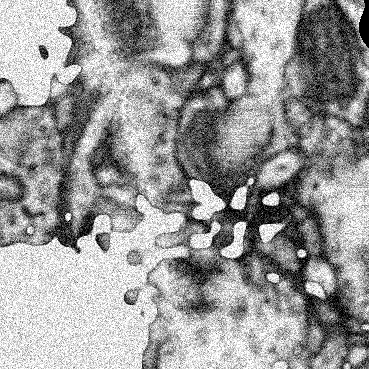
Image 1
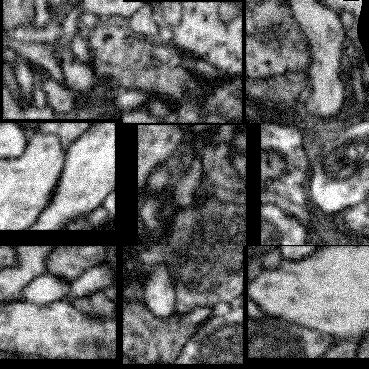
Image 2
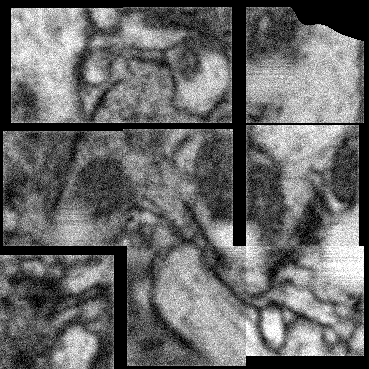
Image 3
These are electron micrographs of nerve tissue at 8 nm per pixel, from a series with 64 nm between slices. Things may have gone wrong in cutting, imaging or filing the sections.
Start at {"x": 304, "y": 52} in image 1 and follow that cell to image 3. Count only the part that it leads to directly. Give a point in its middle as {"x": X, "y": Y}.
{"x": 352, "y": 190}

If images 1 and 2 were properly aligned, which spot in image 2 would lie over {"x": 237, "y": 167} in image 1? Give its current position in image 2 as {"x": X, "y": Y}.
{"x": 201, "y": 258}

